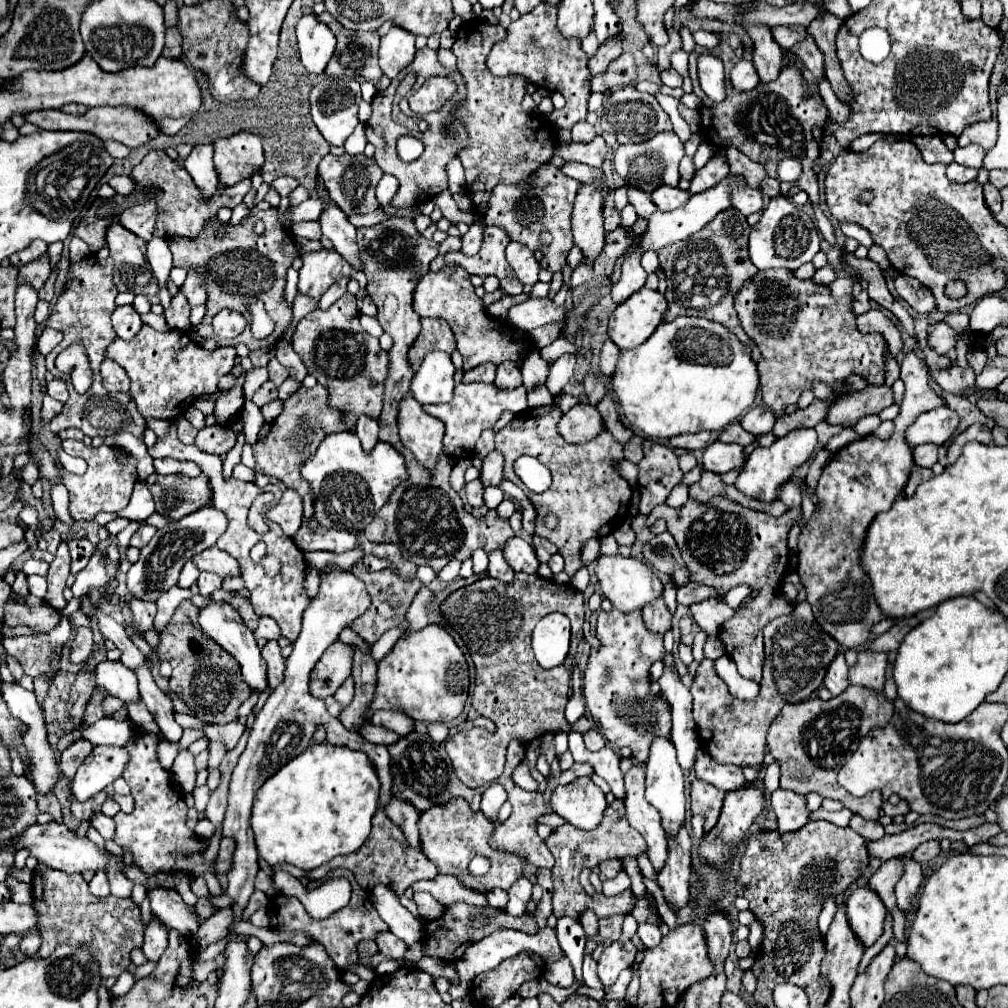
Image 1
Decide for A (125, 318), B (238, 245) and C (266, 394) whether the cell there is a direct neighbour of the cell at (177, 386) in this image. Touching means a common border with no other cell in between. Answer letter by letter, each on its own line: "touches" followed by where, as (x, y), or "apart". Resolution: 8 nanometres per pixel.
A: touches (130, 338)
B: touches (227, 345)
C: apart

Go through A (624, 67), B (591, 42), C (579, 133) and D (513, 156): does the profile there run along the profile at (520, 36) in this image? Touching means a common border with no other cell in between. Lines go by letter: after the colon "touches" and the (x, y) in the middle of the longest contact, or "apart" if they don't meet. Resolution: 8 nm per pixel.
A: touches (589, 85)
B: touches (583, 50)
C: touches (576, 123)
D: touches (491, 71)

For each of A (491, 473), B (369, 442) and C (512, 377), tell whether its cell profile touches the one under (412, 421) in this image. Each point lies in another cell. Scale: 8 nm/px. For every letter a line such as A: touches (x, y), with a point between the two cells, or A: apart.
A: apart
B: apart
C: apart

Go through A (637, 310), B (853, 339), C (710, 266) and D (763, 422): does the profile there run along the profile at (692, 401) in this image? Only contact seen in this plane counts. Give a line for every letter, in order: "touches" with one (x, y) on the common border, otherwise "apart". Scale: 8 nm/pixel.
A: touches (644, 340)
B: touches (758, 377)
C: touches (708, 319)
D: touches (744, 413)

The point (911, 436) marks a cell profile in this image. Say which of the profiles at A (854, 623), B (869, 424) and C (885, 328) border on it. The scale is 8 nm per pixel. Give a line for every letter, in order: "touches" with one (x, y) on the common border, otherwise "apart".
A: touches (913, 421)
B: apart
C: apart

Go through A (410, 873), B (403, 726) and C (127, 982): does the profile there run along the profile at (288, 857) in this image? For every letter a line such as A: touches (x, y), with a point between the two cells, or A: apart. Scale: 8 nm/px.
A: touches (368, 834)
B: apart
C: apart

